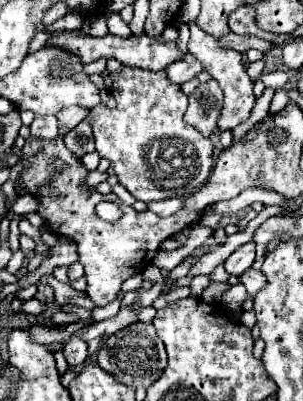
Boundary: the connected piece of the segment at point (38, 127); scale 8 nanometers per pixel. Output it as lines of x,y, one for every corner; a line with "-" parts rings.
36,116
30,124
32,136
36,138
56,138
58,136
58,124
56,116

